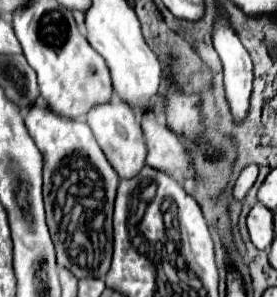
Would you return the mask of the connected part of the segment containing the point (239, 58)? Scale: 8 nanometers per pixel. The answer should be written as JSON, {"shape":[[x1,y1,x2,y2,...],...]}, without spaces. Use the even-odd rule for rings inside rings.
{"shape":[[221,17,213,29,213,45,225,69,225,91,235,119,241,121,249,109,249,95,253,83,253,65,247,49,231,29,227,17]]}

